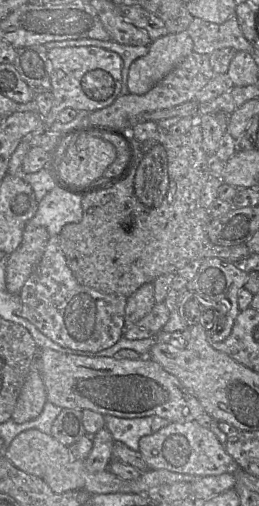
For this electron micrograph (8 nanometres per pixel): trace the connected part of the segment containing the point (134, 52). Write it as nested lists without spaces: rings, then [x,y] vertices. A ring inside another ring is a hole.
[[[89,38],[52,41],[46,42],[43,45],[46,47],[47,50],[56,47],[62,48],[71,46],[96,46],[114,51],[115,53],[119,54],[123,61],[121,94],[130,93],[127,88],[127,79],[130,65],[134,60],[148,53],[148,46],[129,46],[120,44],[113,40],[102,41],[98,39],[89,39]]]

